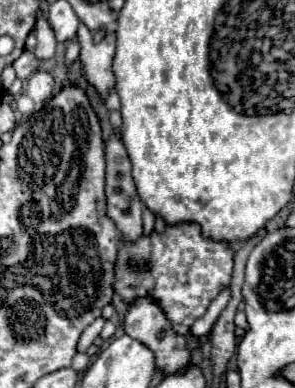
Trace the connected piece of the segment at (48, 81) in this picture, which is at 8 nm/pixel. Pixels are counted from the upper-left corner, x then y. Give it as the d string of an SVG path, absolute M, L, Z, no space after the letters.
M37 71L27 79L27 95L35 103L49 101L53 97L53 85L55 85L55 79L49 73Z

